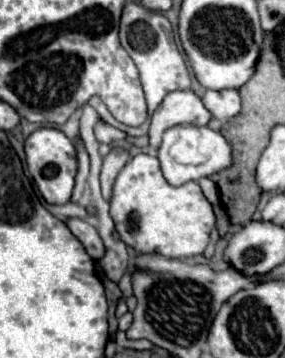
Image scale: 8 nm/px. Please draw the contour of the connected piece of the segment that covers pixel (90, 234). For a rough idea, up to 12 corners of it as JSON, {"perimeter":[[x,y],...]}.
{"perimeter":[[71,218],[67,226],[81,240],[93,260],[105,256],[105,246],[95,226]]}

